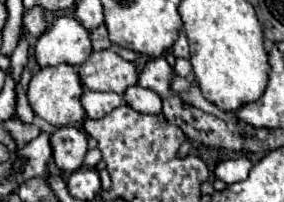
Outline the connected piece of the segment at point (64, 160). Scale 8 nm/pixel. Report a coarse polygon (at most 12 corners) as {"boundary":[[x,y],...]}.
{"boundary":[[74,126],[50,136],[56,166],[74,172],[88,152],[88,136]]}

